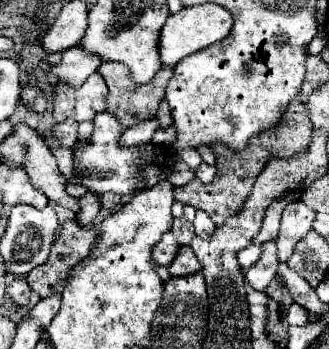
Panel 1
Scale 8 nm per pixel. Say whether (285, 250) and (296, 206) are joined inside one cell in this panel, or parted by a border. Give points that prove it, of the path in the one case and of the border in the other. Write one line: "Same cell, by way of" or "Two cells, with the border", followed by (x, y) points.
Same cell, by way of (292, 214)

